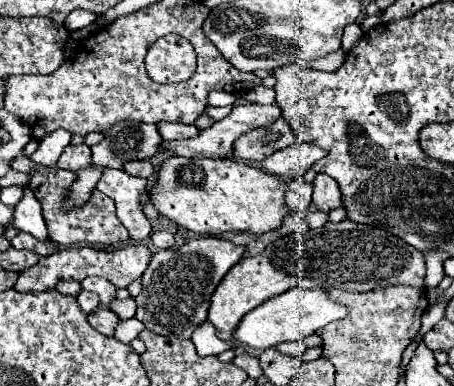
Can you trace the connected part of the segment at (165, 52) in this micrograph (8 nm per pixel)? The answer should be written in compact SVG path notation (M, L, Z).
M168 34L150 46L146 70L154 82L188 80L196 70L196 52L186 38Z

